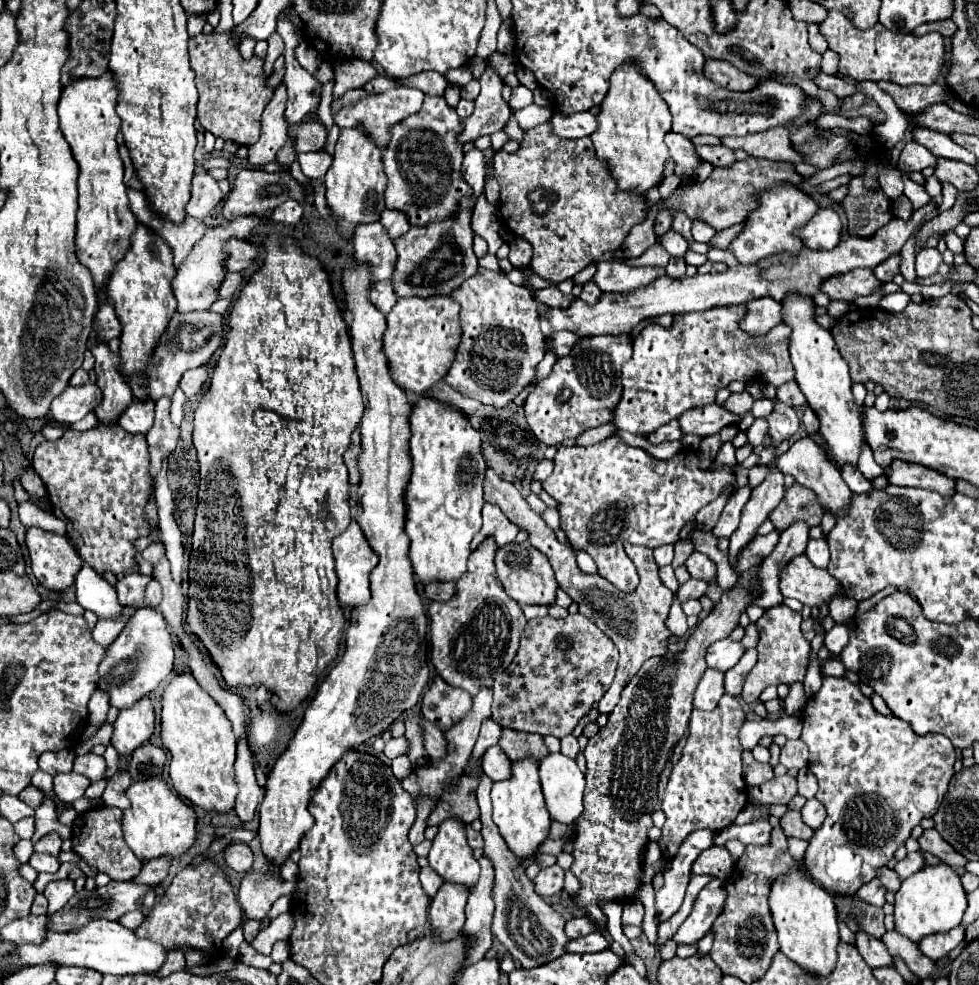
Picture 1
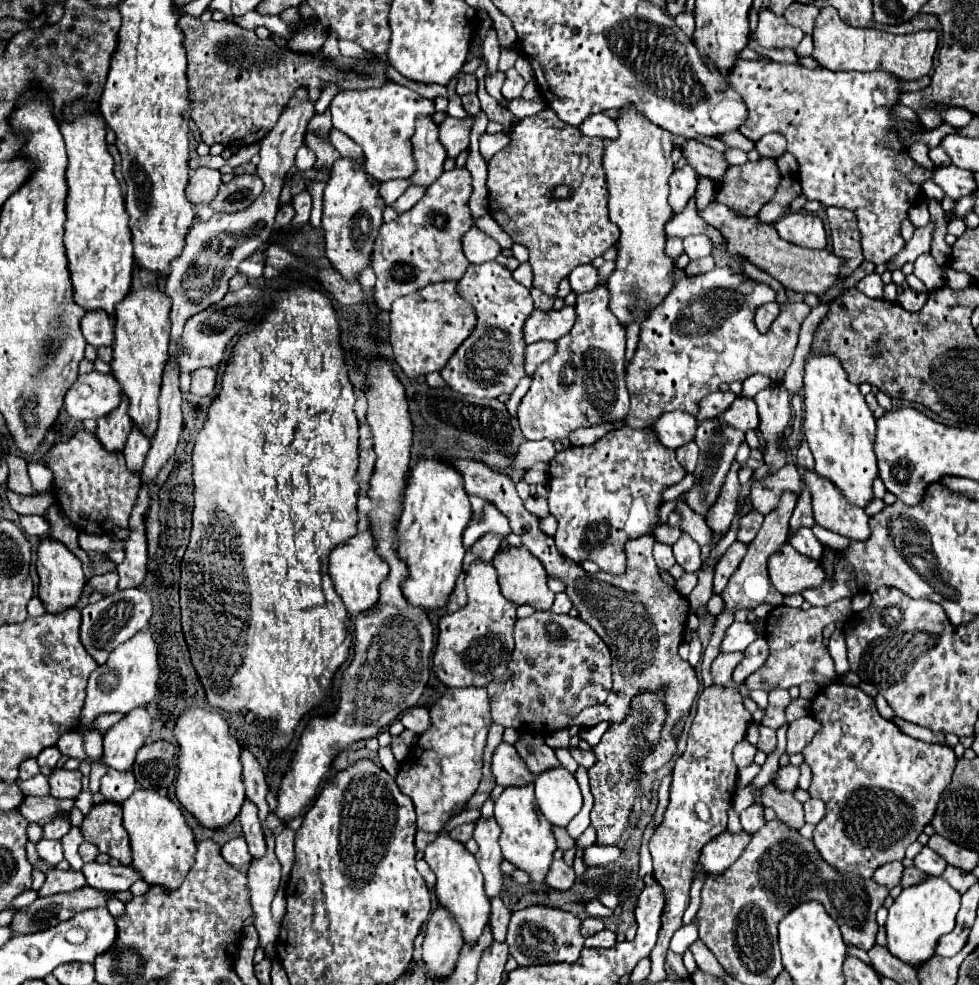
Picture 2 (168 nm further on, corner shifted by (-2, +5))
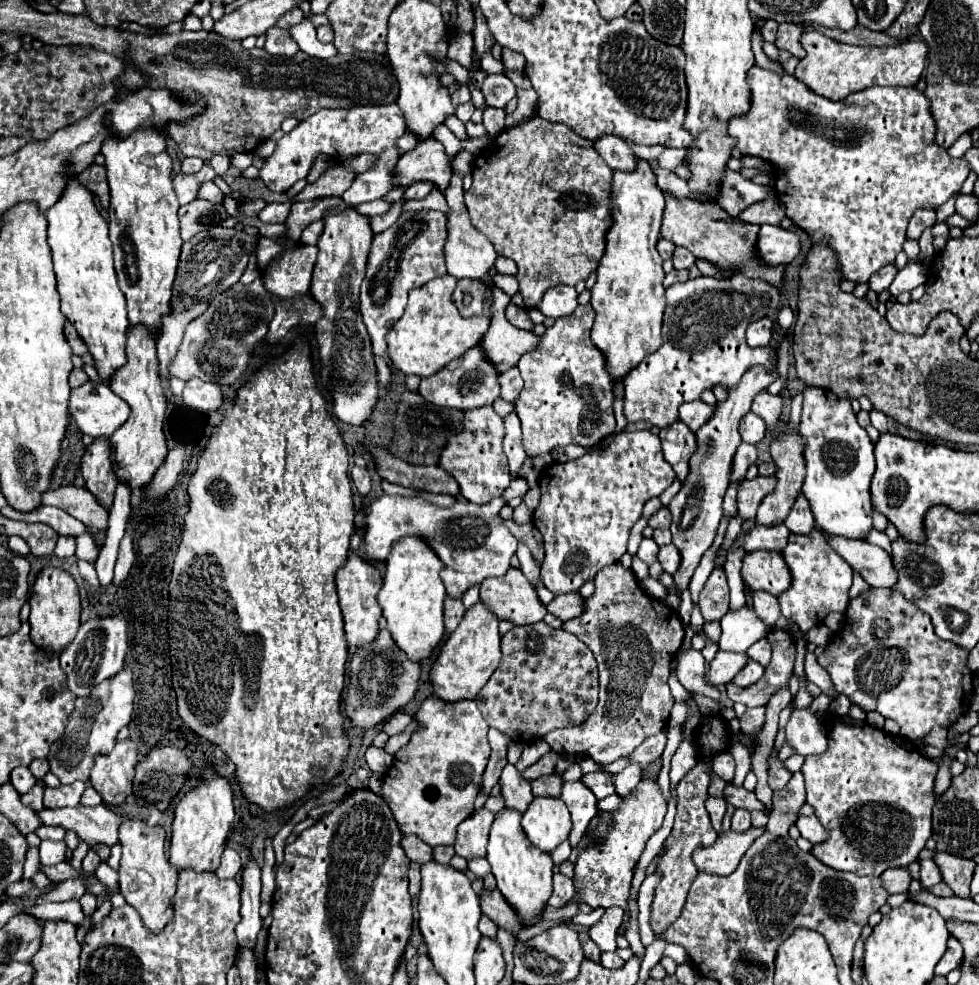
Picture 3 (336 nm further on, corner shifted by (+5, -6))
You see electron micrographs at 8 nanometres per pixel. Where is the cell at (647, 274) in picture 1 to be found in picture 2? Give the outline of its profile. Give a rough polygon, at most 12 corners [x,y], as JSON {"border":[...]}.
{"border":[[579,265],[569,285],[577,295],[597,287],[597,269]]}

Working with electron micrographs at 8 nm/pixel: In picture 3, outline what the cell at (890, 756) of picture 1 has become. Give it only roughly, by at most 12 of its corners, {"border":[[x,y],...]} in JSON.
{"border":[[826,716],[812,854],[880,876],[932,836],[938,766],[902,736]]}

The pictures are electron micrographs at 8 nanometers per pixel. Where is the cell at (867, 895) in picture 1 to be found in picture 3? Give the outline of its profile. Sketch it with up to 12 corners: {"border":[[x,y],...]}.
{"border":[[888,868],[882,884],[890,894],[908,892],[906,868]]}

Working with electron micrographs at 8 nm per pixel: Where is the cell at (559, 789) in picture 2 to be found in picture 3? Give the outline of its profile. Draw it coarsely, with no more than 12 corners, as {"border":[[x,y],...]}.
{"border":[[538,796],[522,828],[534,846],[552,852],[570,834],[562,798]]}

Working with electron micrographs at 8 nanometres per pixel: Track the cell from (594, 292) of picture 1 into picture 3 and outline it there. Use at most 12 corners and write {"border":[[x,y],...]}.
{"border":[[578,306],[516,364],[528,456],[616,428],[614,380]]}

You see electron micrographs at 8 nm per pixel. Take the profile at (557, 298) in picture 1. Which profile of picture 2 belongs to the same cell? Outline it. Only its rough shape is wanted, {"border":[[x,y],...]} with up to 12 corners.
{"border":[[531,289],[535,309],[549,311],[553,297],[543,297],[539,289]]}

